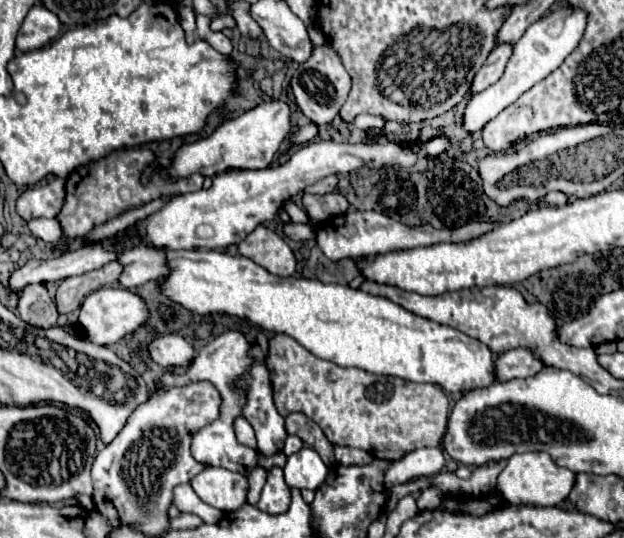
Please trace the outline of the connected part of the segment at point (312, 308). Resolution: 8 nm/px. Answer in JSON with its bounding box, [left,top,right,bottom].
[162,250,494,394]

